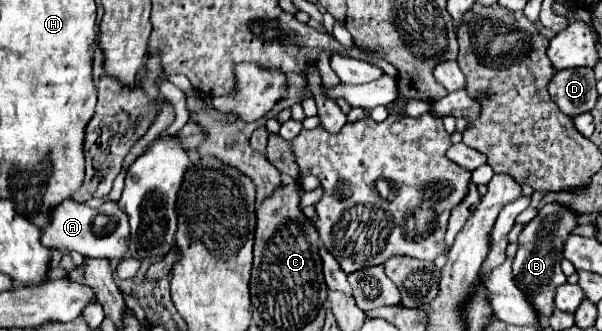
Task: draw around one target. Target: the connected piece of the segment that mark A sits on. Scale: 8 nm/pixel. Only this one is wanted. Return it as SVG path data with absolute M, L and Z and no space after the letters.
M73 199L63 201L51 213L51 223L43 229L41 243L45 247L55 247L63 253L77 251L85 257L103 257L103 259L123 259L129 243L129 219L127 213L115 203L107 201L99 209L89 209L83 203Z

